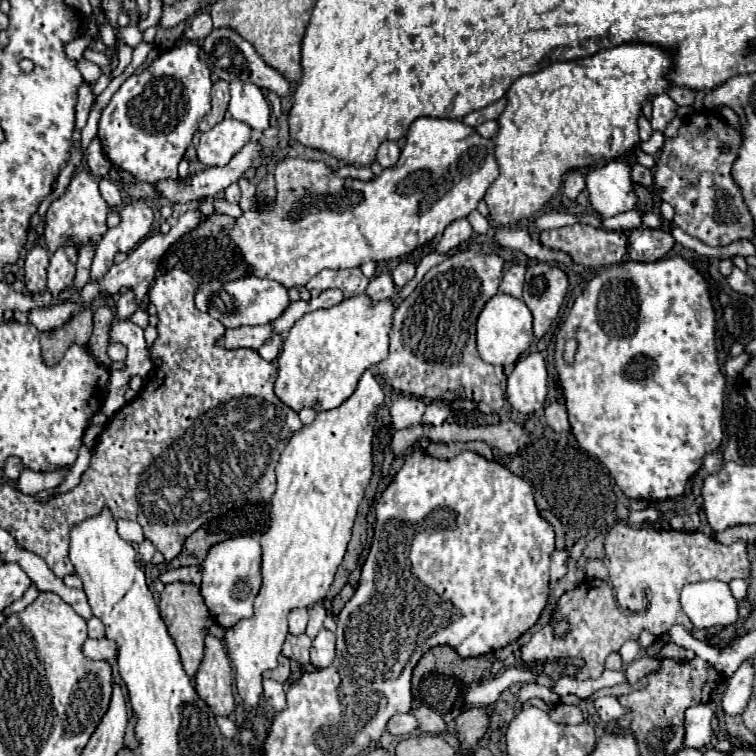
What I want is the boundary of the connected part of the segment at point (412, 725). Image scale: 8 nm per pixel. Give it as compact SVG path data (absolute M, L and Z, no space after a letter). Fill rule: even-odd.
M400 713L400 715L394 715L390 721L388 721L388 727L386 731L392 733L392 735L410 735L418 729L418 719L412 715L412 713Z

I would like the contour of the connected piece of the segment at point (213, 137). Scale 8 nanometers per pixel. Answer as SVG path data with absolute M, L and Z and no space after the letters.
M224 119L214 125L210 131L202 133L196 147L196 161L204 167L226 165L232 155L244 147L252 137L252 129L236 119Z

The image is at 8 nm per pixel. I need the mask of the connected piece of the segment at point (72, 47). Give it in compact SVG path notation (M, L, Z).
M78 37L76 41L70 41L68 45L66 45L66 55L68 55L68 59L72 59L72 61L80 61L82 59L82 51L88 47L88 39L84 39L84 37Z

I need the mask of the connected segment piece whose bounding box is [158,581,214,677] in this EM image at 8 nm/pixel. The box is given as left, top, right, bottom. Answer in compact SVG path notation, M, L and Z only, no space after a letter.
M176 581L176 583L170 583L166 585L166 589L160 593L160 613L164 617L164 623L180 651L180 657L182 657L182 665L184 665L184 671L194 677L198 667L200 667L200 661L202 661L202 651L204 651L204 635L208 633L210 625L214 623L206 605L204 605L204 599L200 597L200 587L194 585L194 583L182 583L182 581Z

